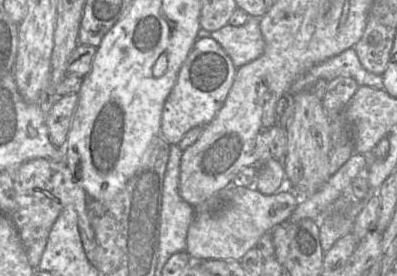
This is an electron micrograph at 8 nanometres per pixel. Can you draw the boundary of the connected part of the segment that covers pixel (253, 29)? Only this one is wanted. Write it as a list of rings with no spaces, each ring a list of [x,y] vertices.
[[[249,18],[242,26],[226,25],[213,32],[201,28],[197,38],[215,40],[228,54],[236,68],[260,57],[265,47],[258,18]]]

